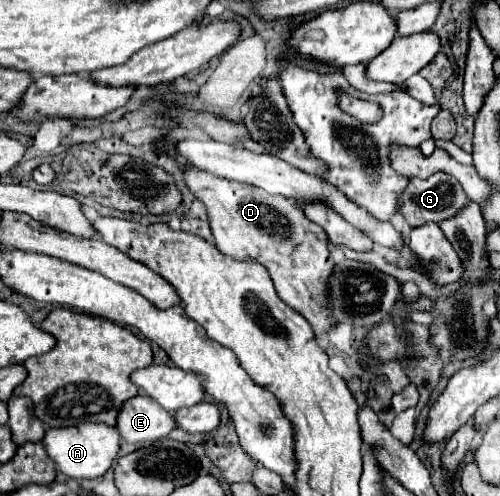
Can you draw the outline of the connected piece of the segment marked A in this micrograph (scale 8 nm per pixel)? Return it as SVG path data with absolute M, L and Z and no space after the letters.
M80 423L72 427L46 429L42 441L46 455L56 463L56 471L70 479L94 479L104 475L120 449L120 435L110 425L98 423Z

